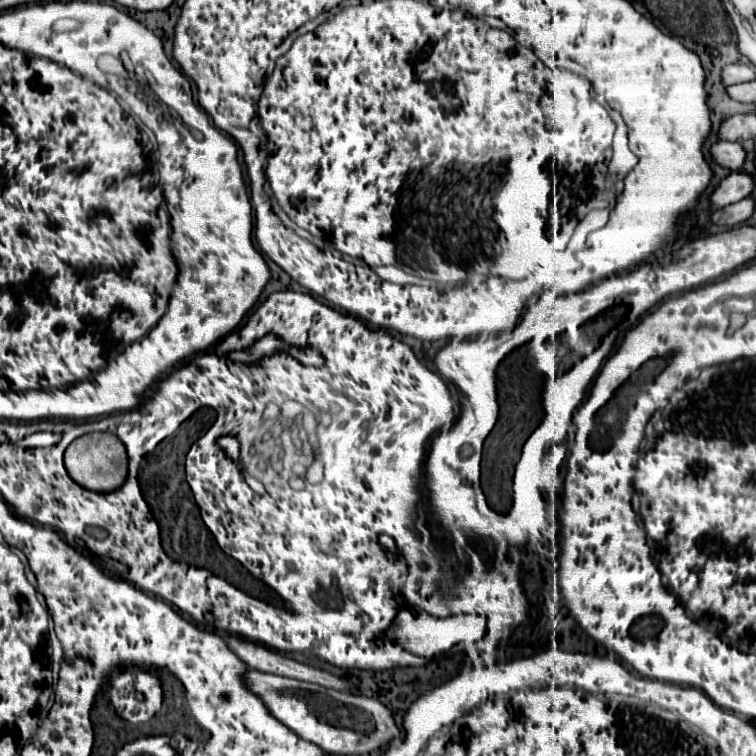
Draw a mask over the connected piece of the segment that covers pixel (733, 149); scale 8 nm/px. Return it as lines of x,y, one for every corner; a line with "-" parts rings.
718,141
716,145
712,145
712,157
716,159
718,165
728,167
732,171
742,169
744,161
746,161
746,151
740,143
732,143
732,141

